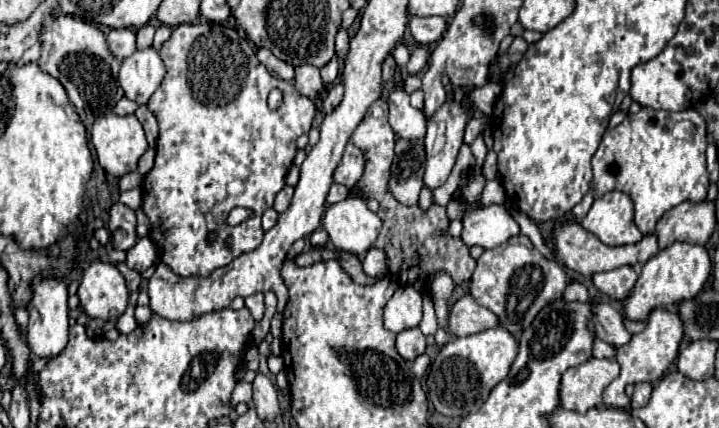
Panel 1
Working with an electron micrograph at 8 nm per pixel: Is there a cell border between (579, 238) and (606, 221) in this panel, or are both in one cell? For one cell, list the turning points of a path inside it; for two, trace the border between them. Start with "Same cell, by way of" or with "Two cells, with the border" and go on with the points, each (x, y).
Two cells, with the border (580, 222), (583, 229), (593, 233), (605, 245), (619, 246), (638, 243), (644, 236)

